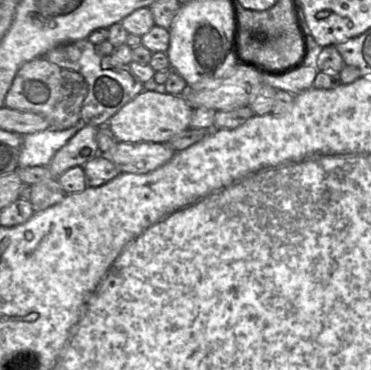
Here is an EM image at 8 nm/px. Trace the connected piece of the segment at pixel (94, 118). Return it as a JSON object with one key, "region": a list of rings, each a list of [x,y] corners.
{"region":[[[87,38],[62,44],[43,57],[61,68],[73,70],[84,77],[88,92],[83,101],[79,123],[94,127],[104,126],[125,104],[144,91],[143,83],[128,65],[122,64],[112,55],[98,54],[95,51],[95,45]]]}

